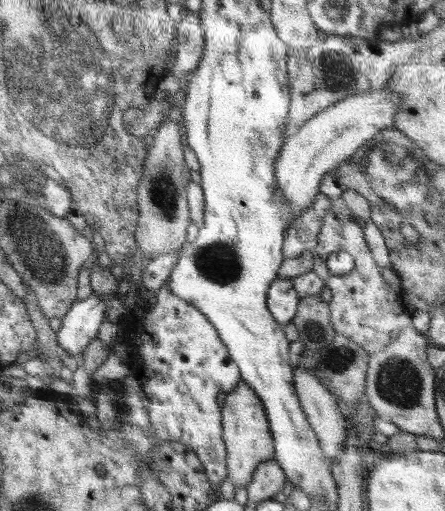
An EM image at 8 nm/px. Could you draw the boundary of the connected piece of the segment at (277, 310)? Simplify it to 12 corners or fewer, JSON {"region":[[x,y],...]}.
{"region":[[290,279],[268,288],[268,310],[278,325],[294,319],[300,300]]}

